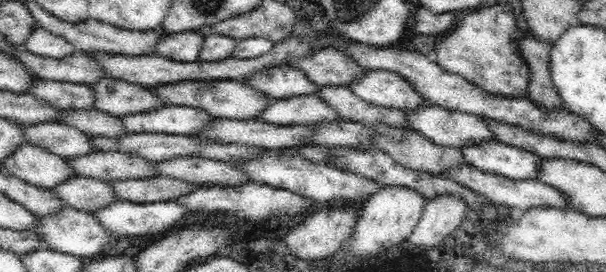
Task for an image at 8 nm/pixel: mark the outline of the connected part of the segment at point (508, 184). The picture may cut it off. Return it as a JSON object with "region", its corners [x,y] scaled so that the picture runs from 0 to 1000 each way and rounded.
{"region":[[[767,599],[744,610],[744,618],[734,618],[734,647],[767,684],[767,691],[776,695],[784,713],[805,728],[810,743],[817,743],[817,750],[830,750],[830,757],[847,765],[853,783],[863,783],[866,772],[873,772],[876,757],[939,768],[936,724],[929,710],[916,699],[916,691],[906,688],[896,665],[886,665],[886,658],[837,658],[833,647],[814,640],[812,632],[797,632],[781,607]]]}

